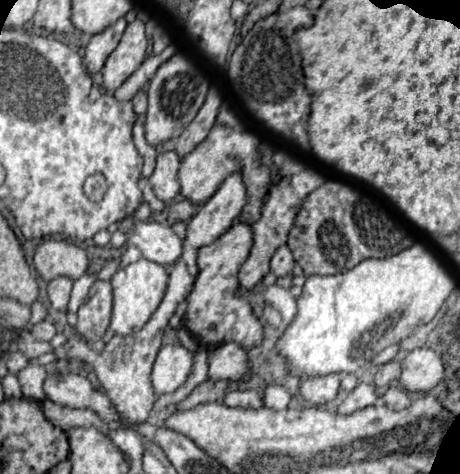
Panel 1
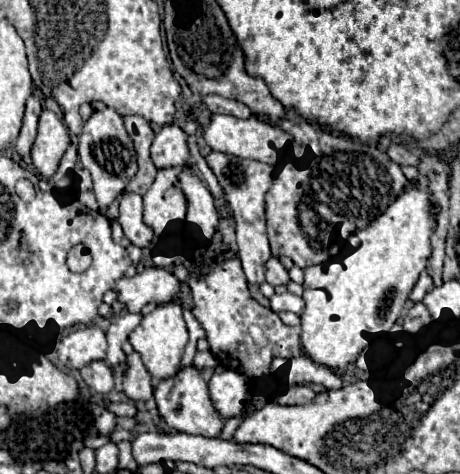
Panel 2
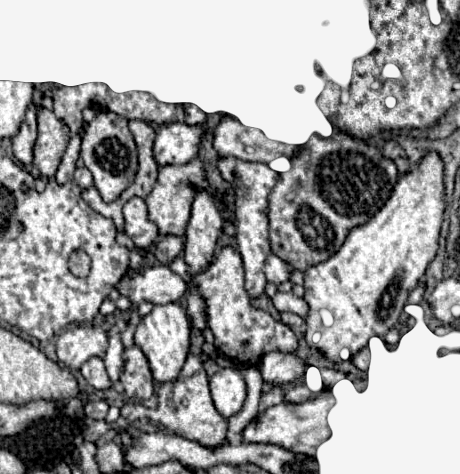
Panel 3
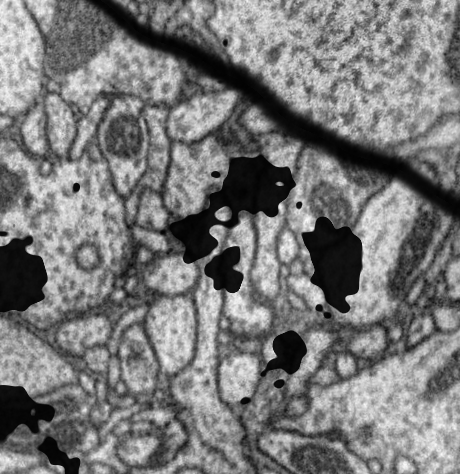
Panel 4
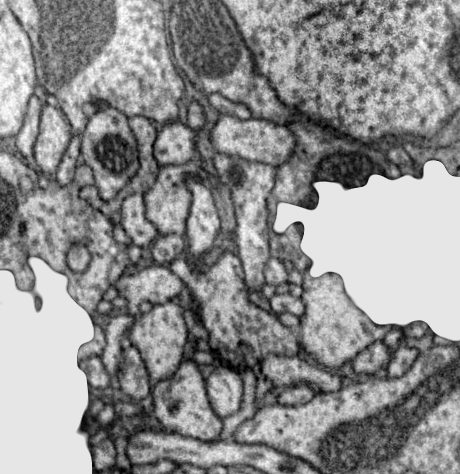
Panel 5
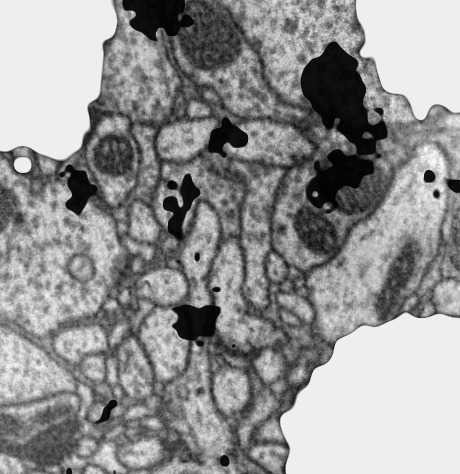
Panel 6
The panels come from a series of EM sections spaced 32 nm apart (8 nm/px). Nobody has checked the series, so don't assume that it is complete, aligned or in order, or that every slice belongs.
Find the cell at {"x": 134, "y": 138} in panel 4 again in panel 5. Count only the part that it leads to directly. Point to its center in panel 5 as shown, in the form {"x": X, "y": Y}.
{"x": 108, "y": 146}

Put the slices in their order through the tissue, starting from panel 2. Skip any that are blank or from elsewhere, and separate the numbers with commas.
2, 5, 3, 1, 6, 4

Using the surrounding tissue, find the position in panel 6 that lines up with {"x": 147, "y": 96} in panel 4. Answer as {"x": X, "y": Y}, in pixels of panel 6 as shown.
{"x": 136, "y": 115}

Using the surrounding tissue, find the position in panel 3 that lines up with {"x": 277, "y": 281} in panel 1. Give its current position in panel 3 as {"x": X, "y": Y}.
{"x": 279, "y": 288}

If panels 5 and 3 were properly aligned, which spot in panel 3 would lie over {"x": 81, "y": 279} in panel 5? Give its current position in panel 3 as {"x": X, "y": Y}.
{"x": 82, "y": 282}

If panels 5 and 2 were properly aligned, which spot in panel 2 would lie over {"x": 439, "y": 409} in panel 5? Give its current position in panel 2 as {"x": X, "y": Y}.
{"x": 442, "y": 405}

